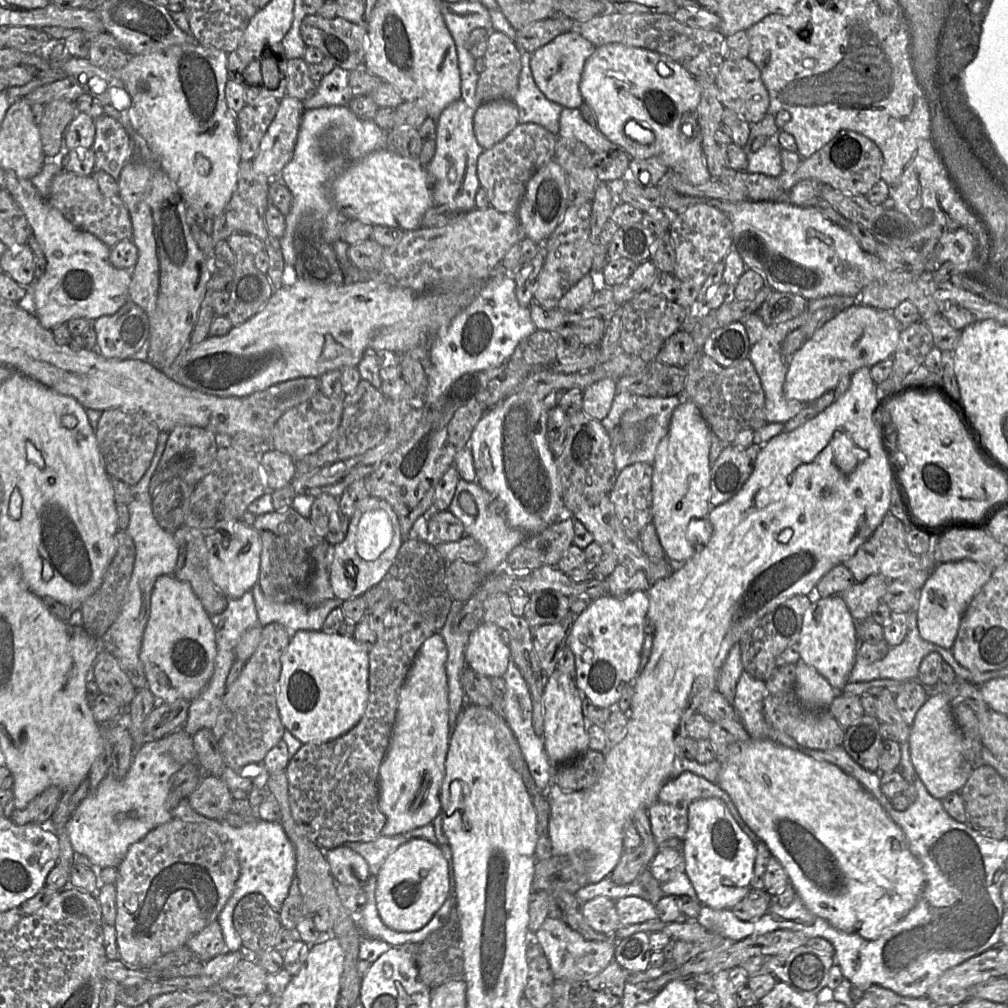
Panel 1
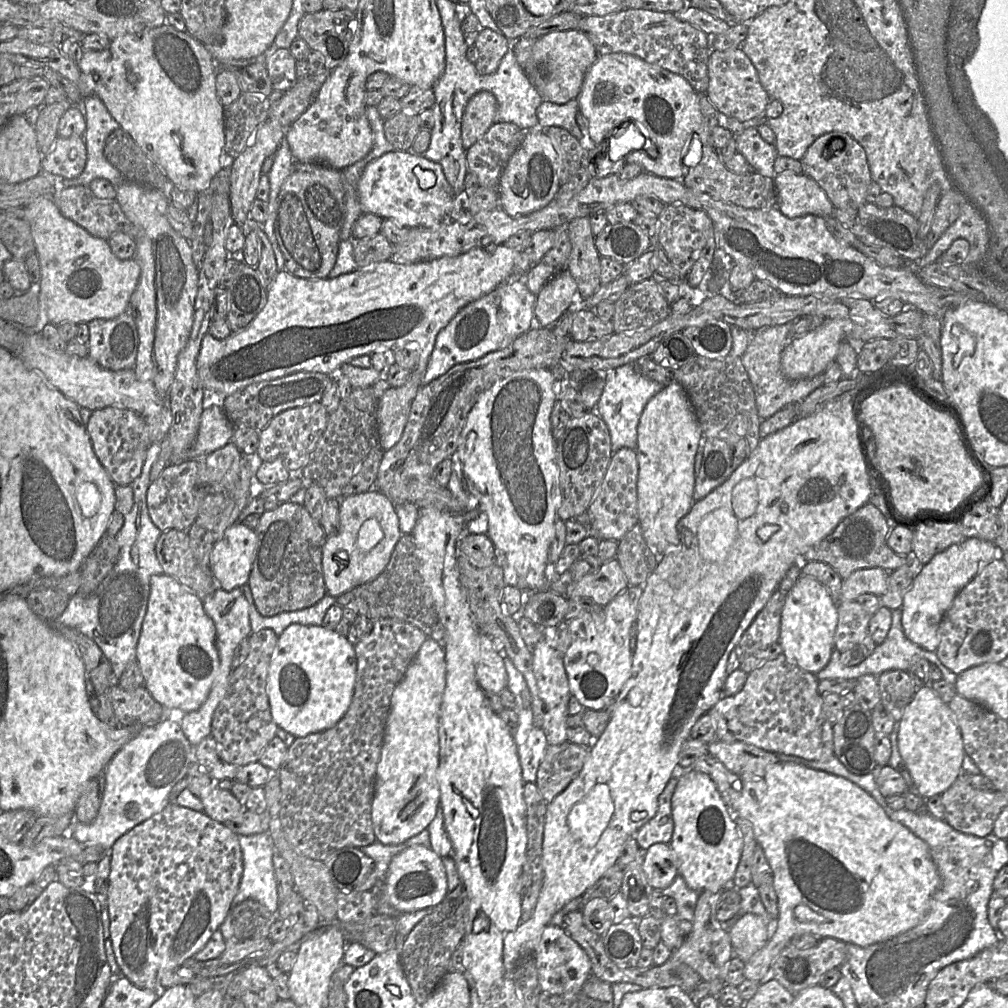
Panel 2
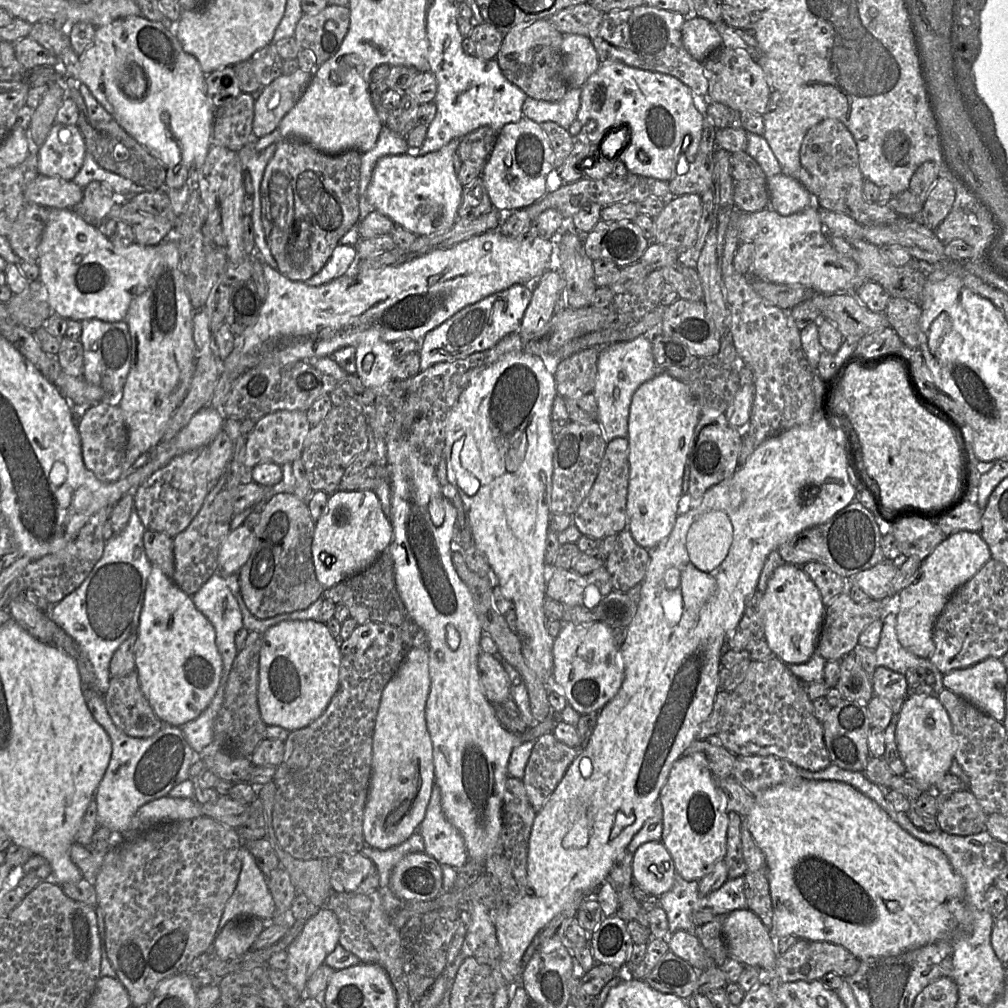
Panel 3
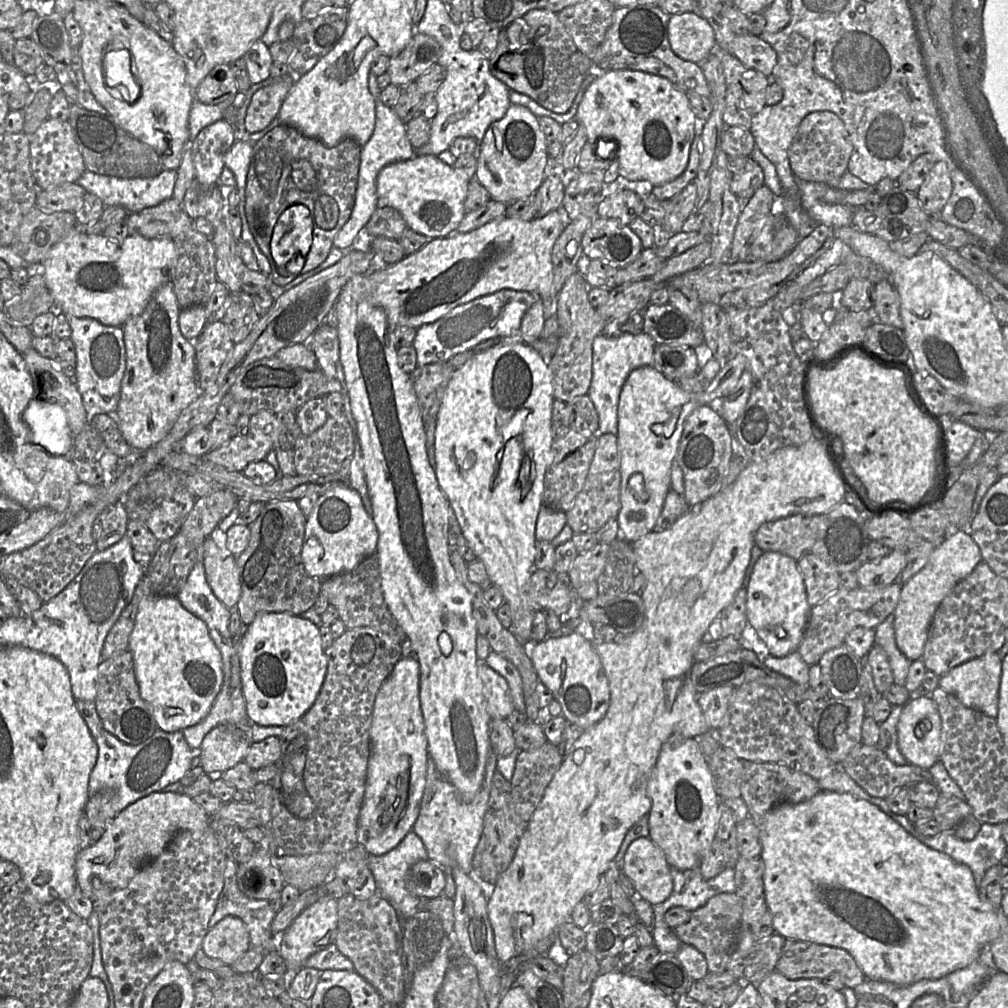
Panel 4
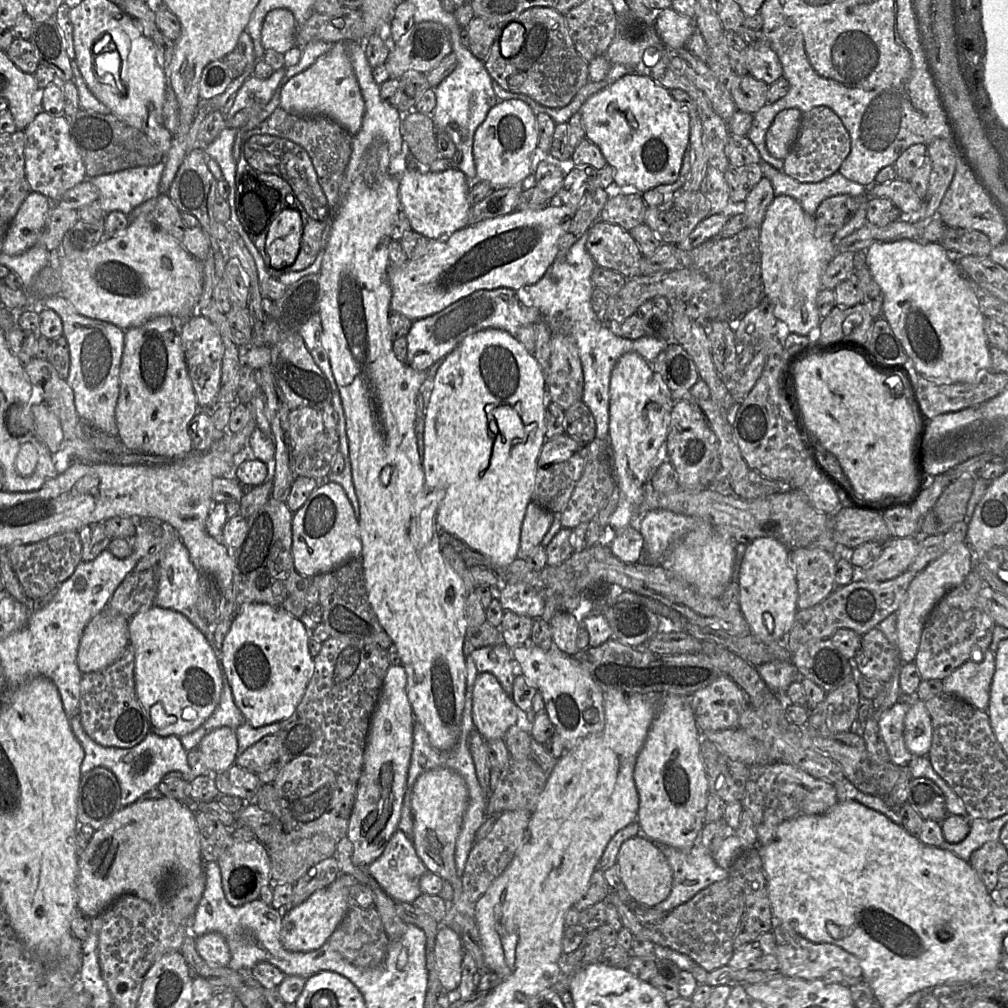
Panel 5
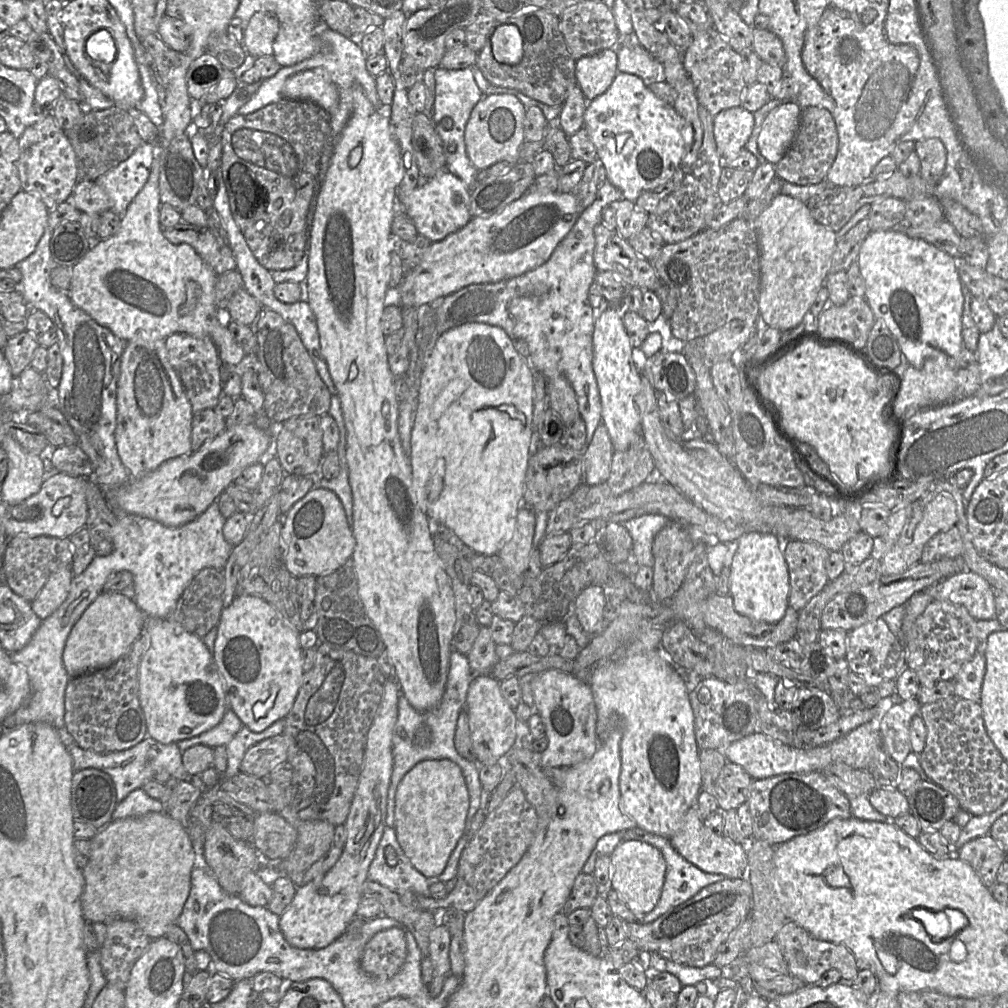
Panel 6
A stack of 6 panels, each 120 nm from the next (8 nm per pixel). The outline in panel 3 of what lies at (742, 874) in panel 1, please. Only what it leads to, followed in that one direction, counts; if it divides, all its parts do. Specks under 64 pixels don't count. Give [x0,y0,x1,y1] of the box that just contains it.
[659,754,729,881]

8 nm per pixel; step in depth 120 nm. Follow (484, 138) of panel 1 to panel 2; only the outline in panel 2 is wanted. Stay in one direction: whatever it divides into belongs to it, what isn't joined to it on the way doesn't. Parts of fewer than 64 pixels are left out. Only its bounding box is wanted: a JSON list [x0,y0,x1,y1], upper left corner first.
[461,91,496,150]

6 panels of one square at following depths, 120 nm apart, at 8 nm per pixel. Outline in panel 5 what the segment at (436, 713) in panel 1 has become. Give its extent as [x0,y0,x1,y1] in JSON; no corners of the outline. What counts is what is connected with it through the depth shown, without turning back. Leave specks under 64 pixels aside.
[346,665,415,867]

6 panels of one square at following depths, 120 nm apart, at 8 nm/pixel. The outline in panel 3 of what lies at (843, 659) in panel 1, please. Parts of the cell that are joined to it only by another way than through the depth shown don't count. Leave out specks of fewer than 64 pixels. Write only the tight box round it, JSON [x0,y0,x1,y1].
[761,562,826,665]

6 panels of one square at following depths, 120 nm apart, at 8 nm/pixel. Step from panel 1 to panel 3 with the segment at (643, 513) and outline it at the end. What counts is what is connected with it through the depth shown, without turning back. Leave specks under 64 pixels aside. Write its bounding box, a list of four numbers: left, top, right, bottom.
[572,437,629,539]

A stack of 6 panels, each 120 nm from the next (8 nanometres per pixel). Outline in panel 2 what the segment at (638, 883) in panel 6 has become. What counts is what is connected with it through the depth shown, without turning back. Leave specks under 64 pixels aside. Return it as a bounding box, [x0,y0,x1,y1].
[643,843,678,890]

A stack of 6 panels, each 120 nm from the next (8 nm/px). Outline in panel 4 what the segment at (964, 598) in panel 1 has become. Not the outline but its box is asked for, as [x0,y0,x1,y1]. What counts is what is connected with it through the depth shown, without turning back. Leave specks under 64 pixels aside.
[894,530,982,661]

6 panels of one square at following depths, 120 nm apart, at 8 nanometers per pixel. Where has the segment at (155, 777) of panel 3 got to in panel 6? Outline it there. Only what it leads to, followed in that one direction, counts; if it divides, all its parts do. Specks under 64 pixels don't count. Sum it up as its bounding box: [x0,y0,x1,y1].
[59,728,204,802]

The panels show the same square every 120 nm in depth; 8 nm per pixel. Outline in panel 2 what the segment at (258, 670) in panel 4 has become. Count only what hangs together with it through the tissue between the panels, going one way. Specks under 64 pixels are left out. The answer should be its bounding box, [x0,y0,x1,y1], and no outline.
[266,625,357,737]

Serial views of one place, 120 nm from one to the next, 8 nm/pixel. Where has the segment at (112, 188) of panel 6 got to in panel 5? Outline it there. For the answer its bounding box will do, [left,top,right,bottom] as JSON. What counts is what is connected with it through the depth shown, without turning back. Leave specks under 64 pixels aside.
[86,163,164,215]

